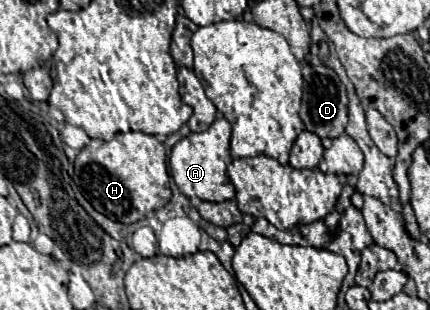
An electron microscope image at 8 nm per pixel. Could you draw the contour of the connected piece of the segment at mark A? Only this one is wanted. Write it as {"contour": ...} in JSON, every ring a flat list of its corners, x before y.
{"contour":[[218,118,214,124,204,132,192,132,190,136,182,138,170,154,170,172,179,190,187,197,198,197,208,202,226,202,232,200,236,190,226,174,228,164,232,162,230,156,230,134,232,126,228,120]]}

